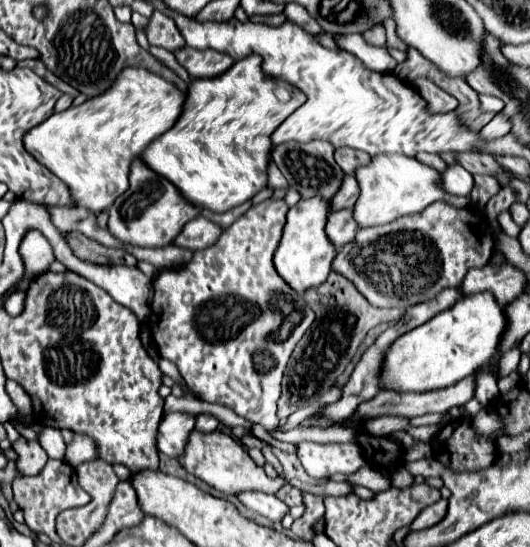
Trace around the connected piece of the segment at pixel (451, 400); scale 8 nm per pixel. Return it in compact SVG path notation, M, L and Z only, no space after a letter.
M474 373L468 379L462 379L460 383L446 387L446 389L438 389L438 391L426 391L426 393L406 391L406 393L400 393L394 389L382 389L380 395L376 395L374 399L370 399L368 403L362 403L358 407L358 413L352 417L352 421L362 421L364 417L380 417L380 415L398 415L398 417L412 419L412 417L426 415L426 413L446 413L452 407L466 405L474 397L474 391L476 391L476 375Z

